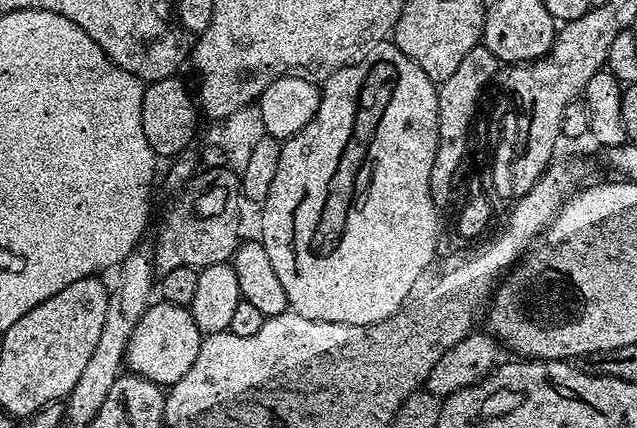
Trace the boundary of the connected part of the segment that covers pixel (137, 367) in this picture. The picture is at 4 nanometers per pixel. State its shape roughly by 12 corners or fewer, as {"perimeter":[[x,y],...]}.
{"perimeter":[[154,302],[124,366],[168,389],[187,377],[202,338],[189,308]]}

